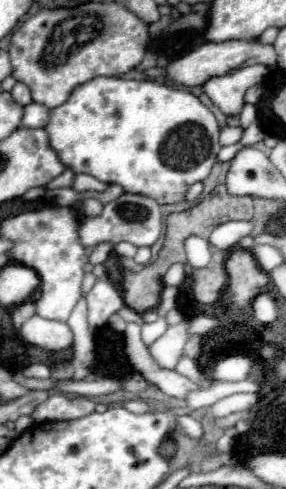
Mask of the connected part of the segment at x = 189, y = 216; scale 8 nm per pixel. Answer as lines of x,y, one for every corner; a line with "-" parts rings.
214,188
198,206
170,214
166,218
164,242
184,242
190,236
208,238
210,232
228,220
250,220
254,212
252,198
236,198

